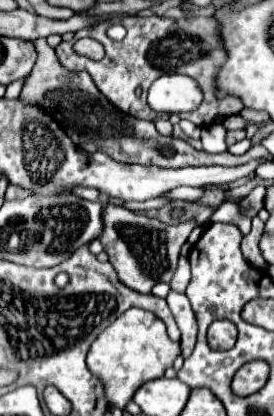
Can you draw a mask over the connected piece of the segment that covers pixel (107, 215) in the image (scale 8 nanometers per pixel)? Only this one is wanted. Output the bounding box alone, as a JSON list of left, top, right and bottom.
[99,205,195,293]

